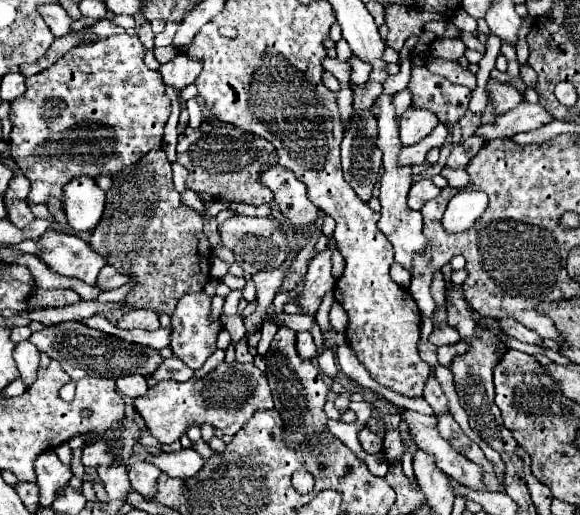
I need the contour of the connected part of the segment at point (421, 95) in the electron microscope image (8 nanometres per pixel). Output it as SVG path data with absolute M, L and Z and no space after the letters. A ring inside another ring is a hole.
M412 64L408 90L412 94L412 108L426 108L444 124L456 124L468 110L470 90L428 72L426 66Z

